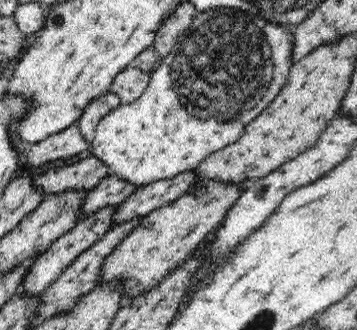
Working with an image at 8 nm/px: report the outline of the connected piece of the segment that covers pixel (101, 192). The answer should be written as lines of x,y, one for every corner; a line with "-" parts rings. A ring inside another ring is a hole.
108,175
102,178
96,187
84,192
83,205
81,206
81,217
84,220
87,217
98,213
108,207
116,208
120,203
136,191
136,186
116,178
114,175

